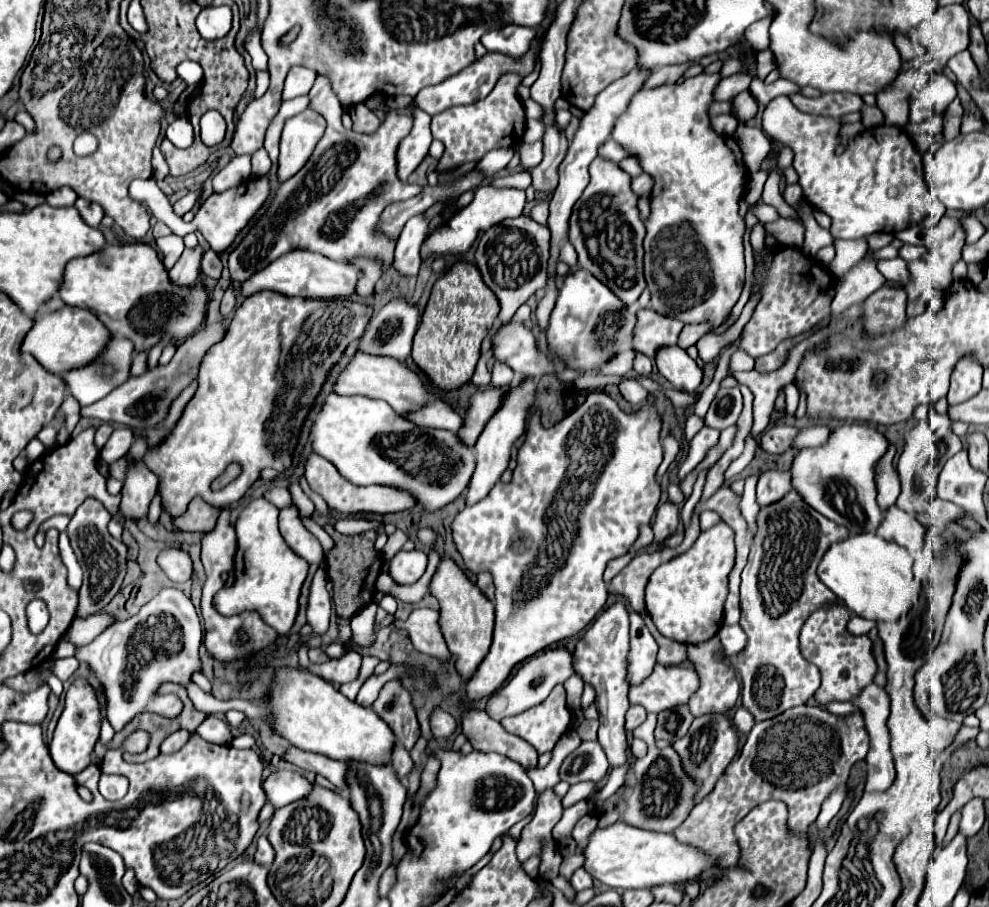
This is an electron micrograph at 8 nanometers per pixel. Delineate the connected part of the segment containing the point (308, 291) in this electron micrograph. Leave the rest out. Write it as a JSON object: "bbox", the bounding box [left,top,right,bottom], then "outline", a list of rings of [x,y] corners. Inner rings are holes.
{"bbox":[237,251,357,299],"outline":[[[289,251],[287,255],[281,255],[275,259],[275,263],[269,263],[263,267],[263,271],[257,271],[251,275],[251,279],[245,279],[237,285],[239,293],[243,297],[249,297],[259,291],[275,291],[285,297],[305,297],[305,299],[333,299],[333,297],[349,297],[355,293],[357,283],[357,269],[347,263],[331,261],[319,253],[313,251]]]}

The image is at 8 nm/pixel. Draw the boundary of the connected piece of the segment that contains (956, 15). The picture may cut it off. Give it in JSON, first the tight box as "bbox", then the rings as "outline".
{"bbox":[919,5,971,73],"outline":[[[963,5],[939,7],[935,15],[921,27],[919,43],[927,49],[923,67],[929,67],[931,73],[943,73],[951,55],[965,51],[971,43],[969,39],[971,19]]]}

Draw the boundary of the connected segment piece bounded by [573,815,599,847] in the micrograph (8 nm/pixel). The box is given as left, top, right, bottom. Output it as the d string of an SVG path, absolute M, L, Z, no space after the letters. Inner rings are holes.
M585 815L577 821L577 825L573 827L573 839L577 841L577 845L585 845L585 837L591 835L591 831L594 831L598 825L599 819L597 817L591 817L591 815Z

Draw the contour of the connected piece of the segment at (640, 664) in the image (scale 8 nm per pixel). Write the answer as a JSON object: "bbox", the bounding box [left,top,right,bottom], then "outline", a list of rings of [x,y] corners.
{"bbox":[627,613,657,685],"outline":[[[639,613],[629,615],[629,655],[627,655],[627,683],[639,685],[655,667],[657,643],[649,629],[645,627]]]}

